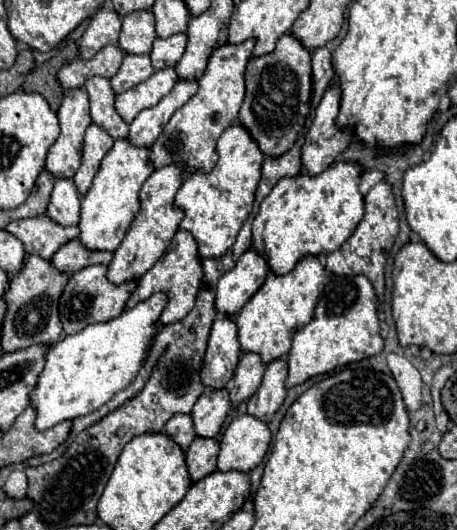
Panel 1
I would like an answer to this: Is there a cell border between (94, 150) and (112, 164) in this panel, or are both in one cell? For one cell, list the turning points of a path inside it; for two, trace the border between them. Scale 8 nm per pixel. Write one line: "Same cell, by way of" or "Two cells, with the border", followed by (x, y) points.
Two cells, with the border (82, 196), (89, 192), (93, 179), (101, 166), (101, 161), (111, 150), (111, 147), (113, 147), (114, 140)

